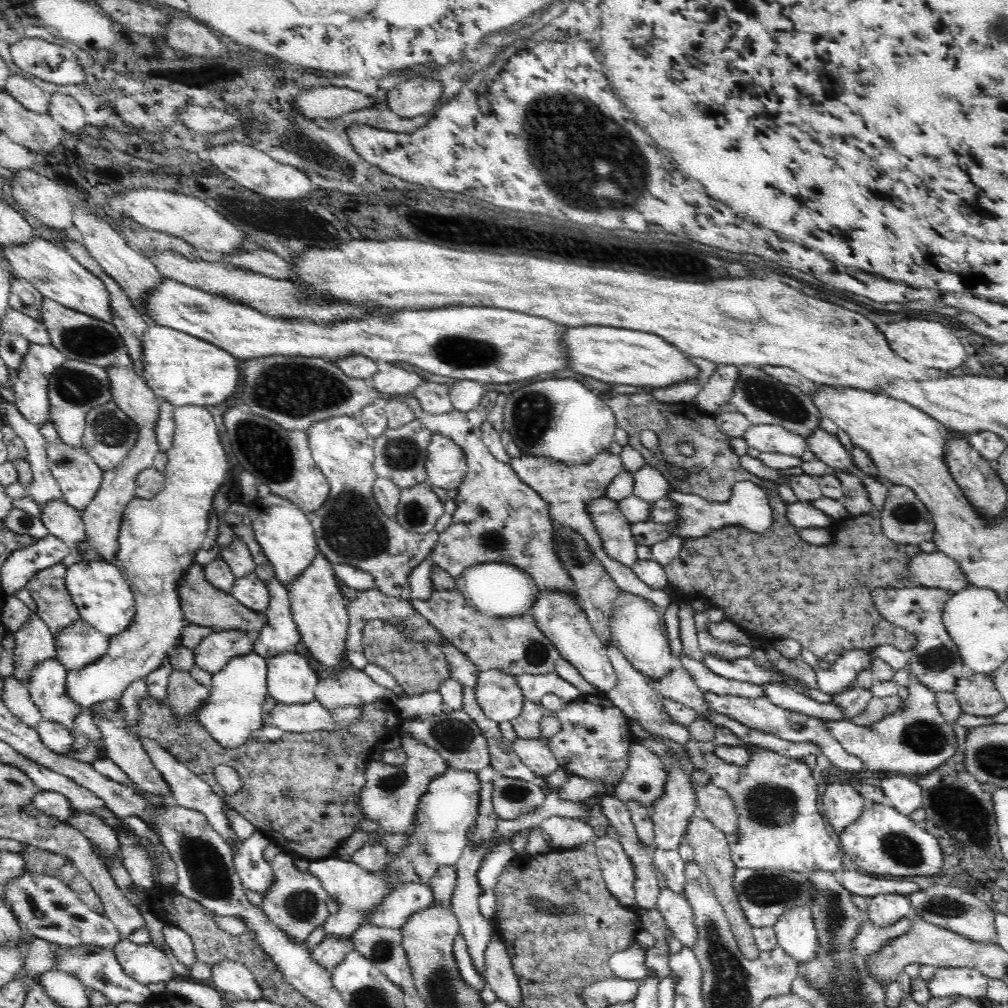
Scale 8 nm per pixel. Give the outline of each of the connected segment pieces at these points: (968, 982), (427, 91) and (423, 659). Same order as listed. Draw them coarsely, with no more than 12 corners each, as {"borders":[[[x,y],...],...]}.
{"borders":[[[937,967],[932,998],[987,996],[987,977],[970,967]],[[403,78],[386,105],[402,117],[426,114],[444,96],[436,78]],[[369,620],[362,652],[412,697],[451,678],[444,651]]]}

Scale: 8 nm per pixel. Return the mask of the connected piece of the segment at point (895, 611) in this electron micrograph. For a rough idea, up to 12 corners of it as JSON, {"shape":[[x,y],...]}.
{"shape":[[874,590],[877,610],[918,635],[911,675],[954,691],[966,672],[942,620],[951,594]]}

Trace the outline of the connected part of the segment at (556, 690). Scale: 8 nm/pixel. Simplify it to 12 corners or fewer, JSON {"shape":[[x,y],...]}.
{"shape":[[556,672],[517,677],[525,701],[541,705],[546,694],[576,701],[580,690]]}

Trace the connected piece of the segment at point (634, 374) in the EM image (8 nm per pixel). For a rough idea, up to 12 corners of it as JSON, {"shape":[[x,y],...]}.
{"shape":[[568,327],[570,370],[608,384],[676,387],[700,378],[651,332]]}

